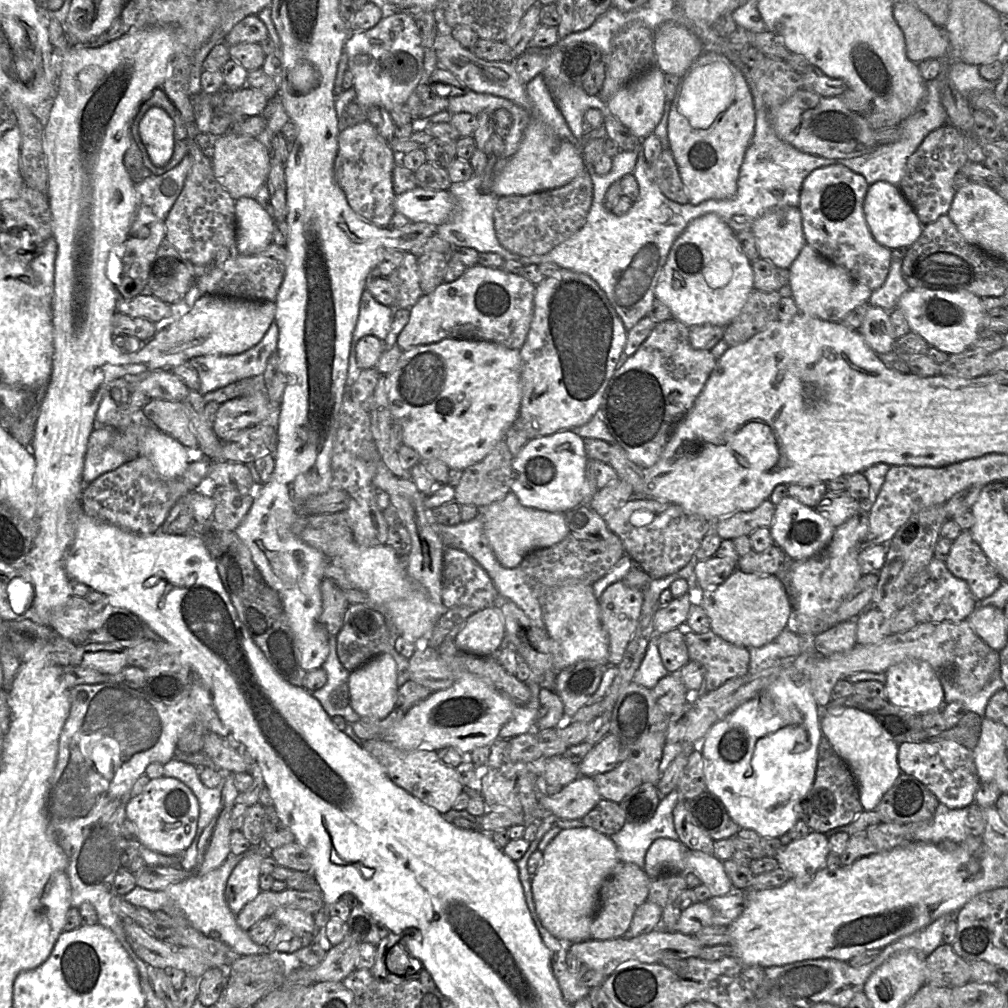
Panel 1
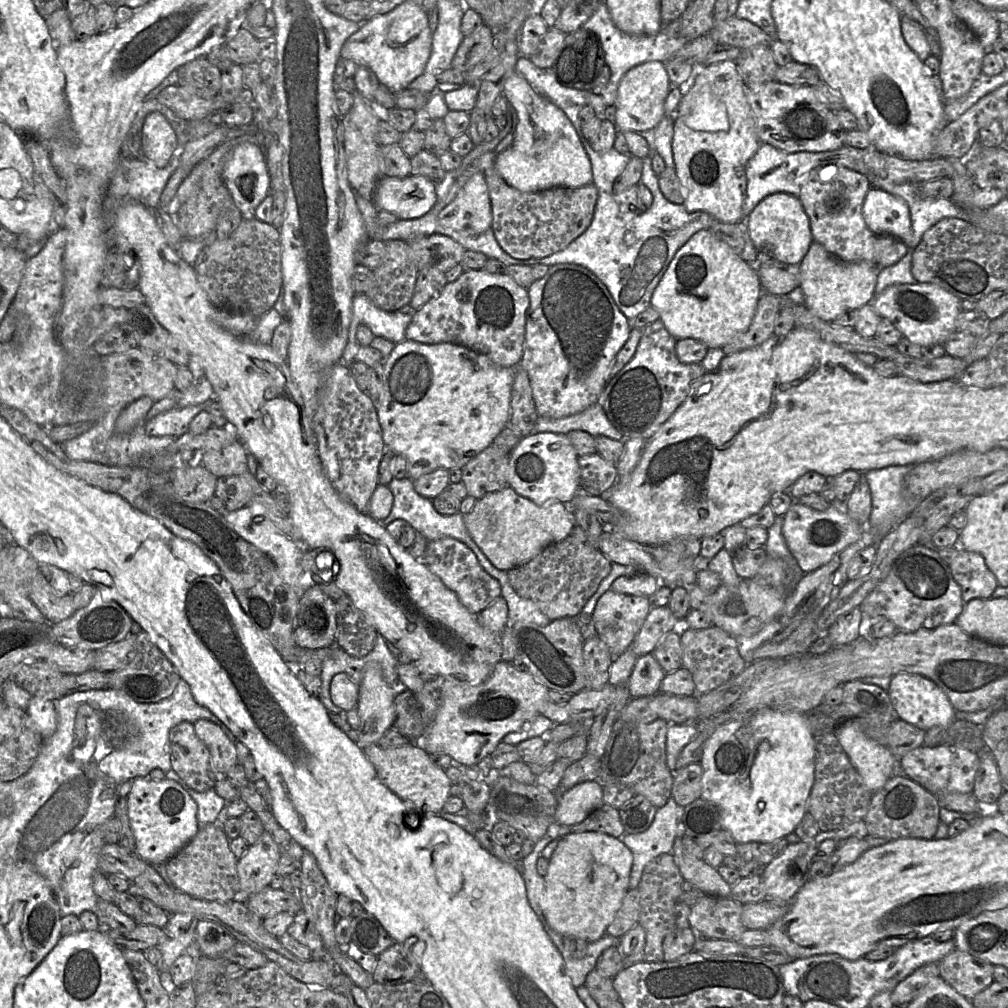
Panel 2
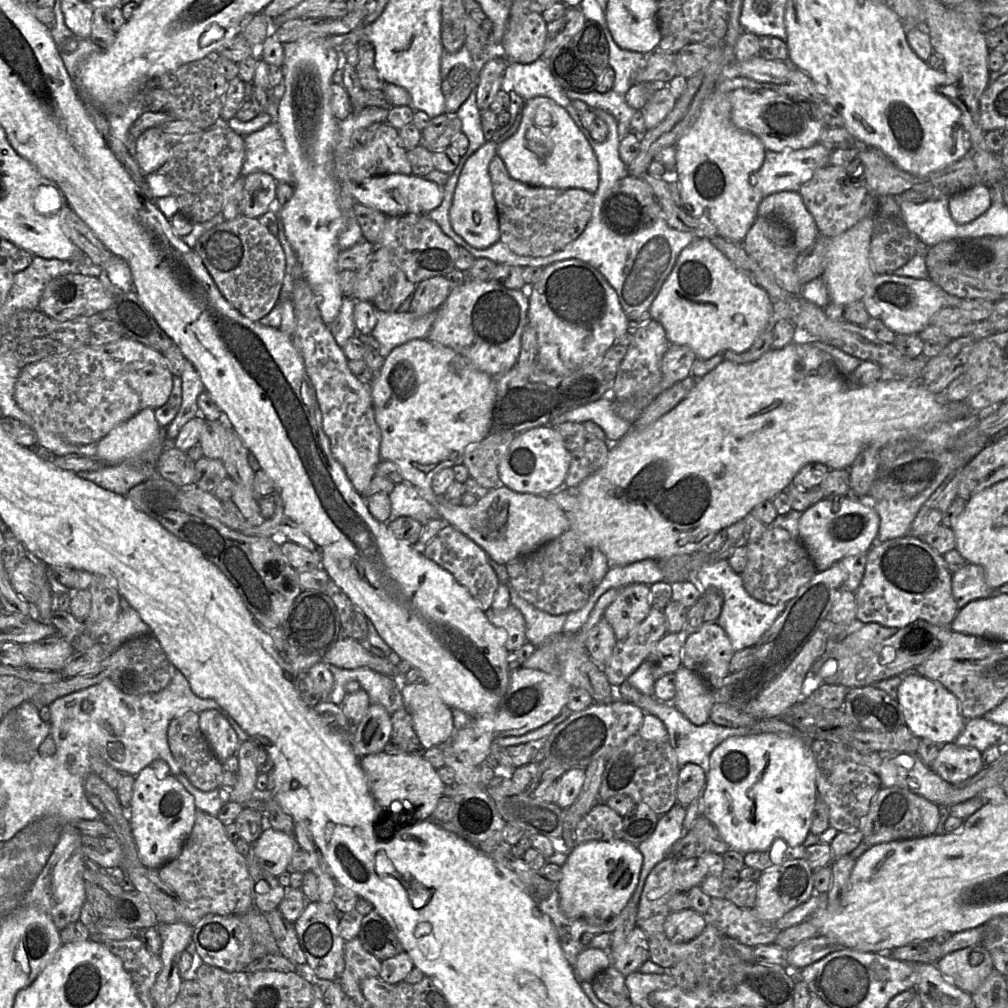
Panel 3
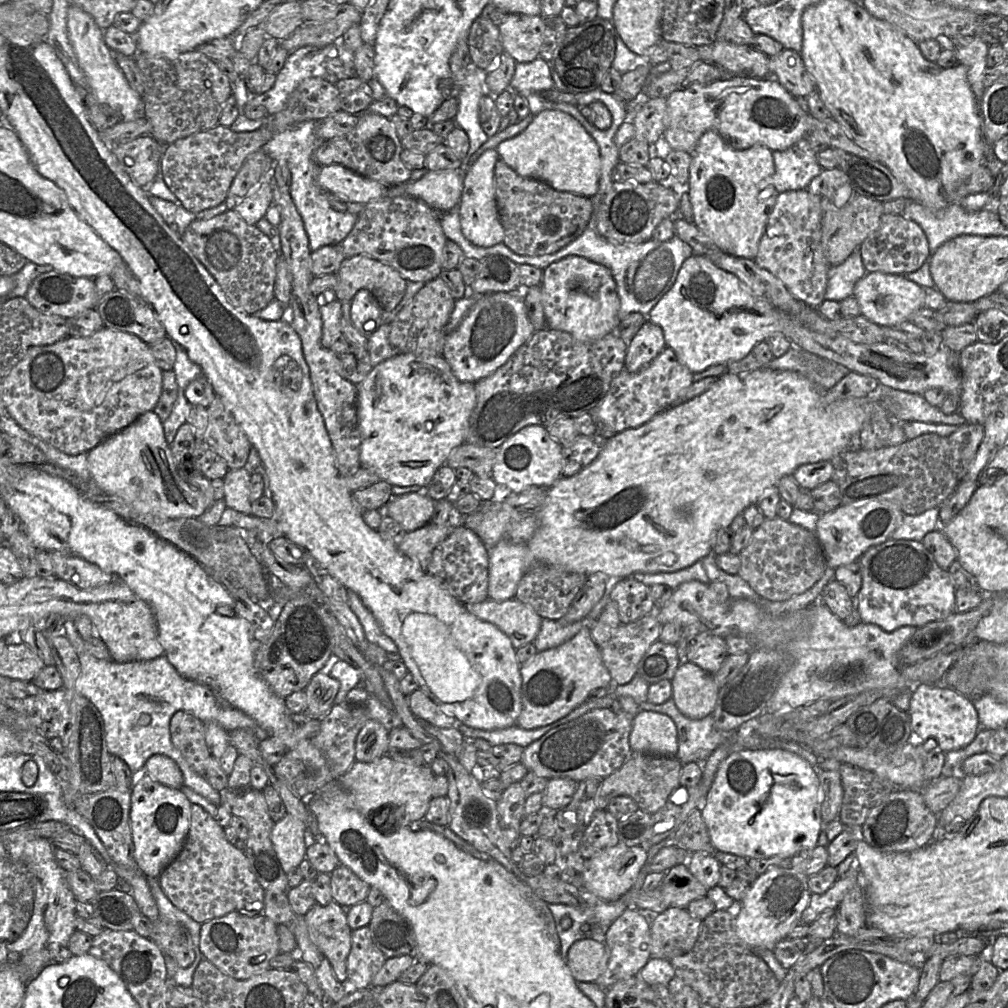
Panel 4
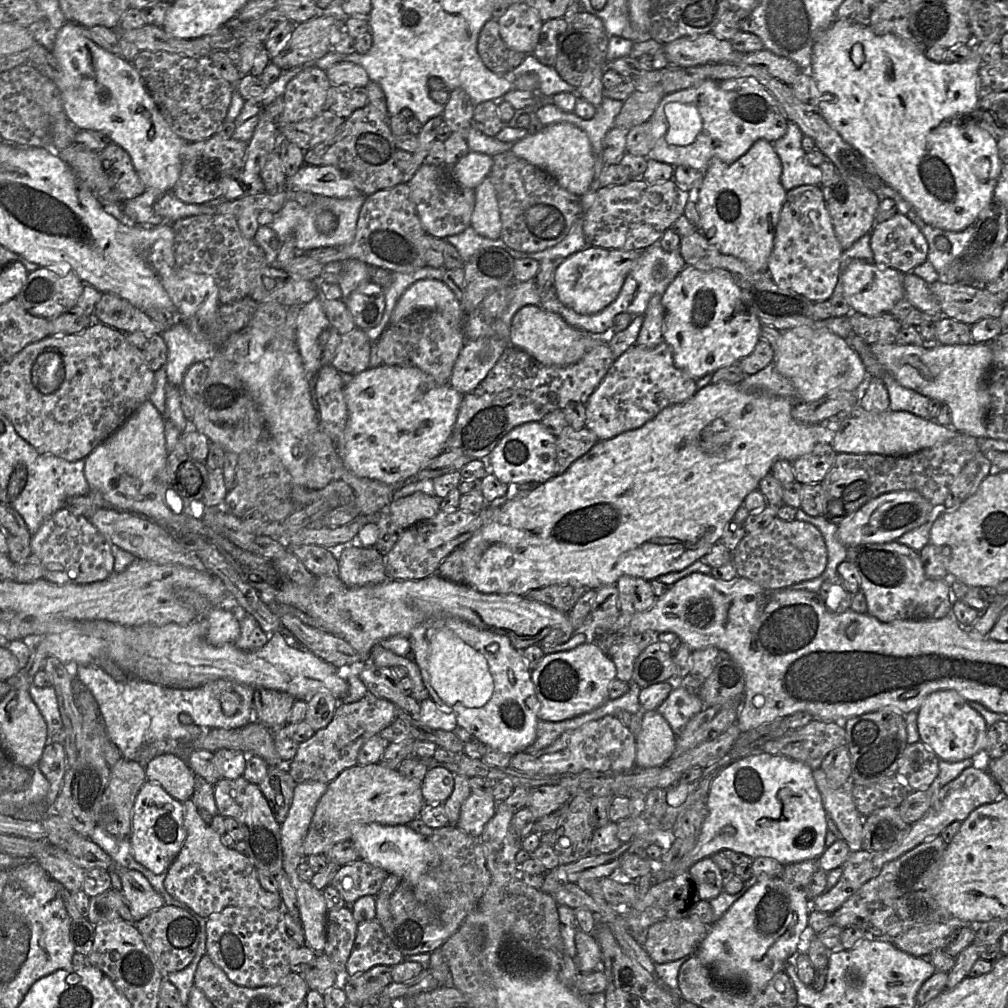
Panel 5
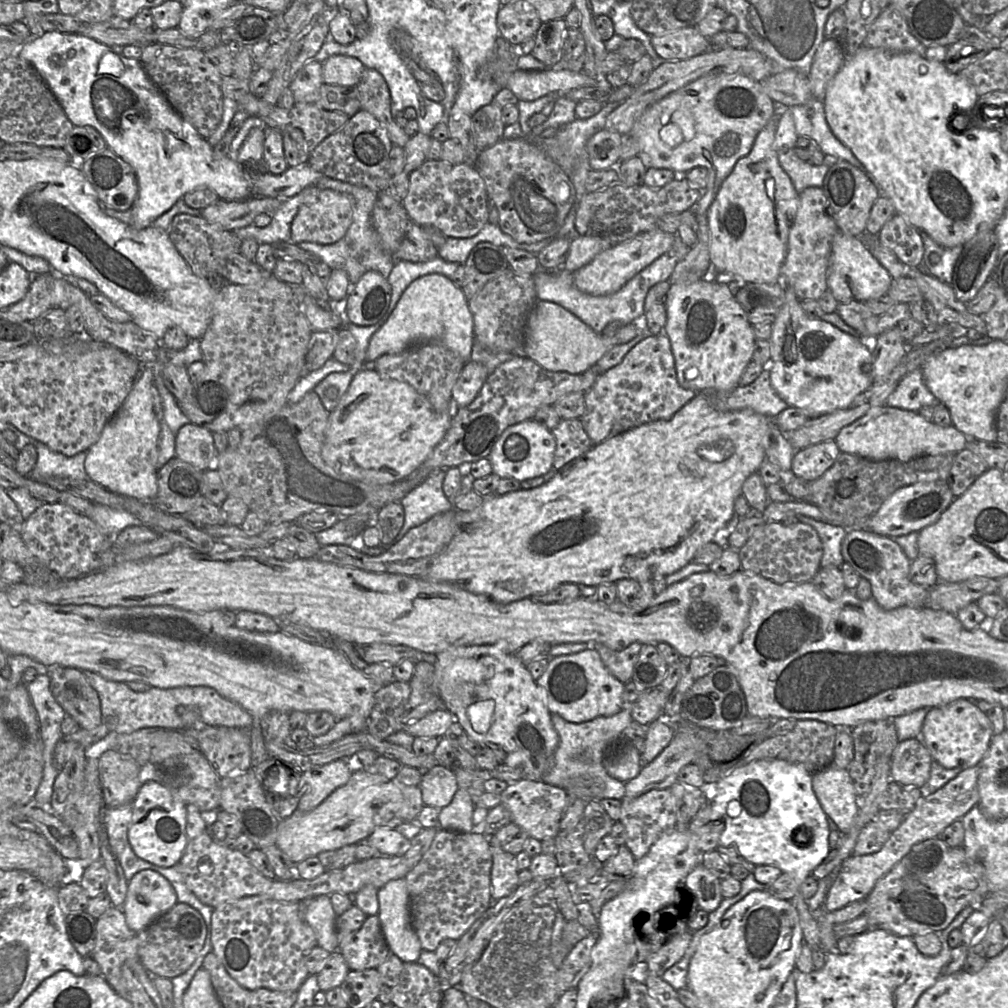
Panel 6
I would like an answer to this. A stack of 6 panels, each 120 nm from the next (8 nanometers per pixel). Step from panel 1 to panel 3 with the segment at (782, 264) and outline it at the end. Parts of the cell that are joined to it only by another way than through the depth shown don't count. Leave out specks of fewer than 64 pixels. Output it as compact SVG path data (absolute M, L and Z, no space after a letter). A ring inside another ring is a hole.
M781 191L765 196L757 215L777 219L786 225L799 252L810 247L819 236L815 221L798 192Z

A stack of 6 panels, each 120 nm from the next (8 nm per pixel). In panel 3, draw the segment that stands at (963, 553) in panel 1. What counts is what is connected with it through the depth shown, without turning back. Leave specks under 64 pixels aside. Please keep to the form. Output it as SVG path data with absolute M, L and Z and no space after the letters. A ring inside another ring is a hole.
M967 562L959 570L951 574L952 595L958 609L970 601L989 597L992 588L986 581L982 566Z

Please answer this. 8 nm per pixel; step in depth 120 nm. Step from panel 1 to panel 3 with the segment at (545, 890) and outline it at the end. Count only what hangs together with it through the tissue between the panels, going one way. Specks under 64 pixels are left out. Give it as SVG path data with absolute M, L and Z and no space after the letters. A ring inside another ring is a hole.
M625 840L588 841L576 845L567 855L561 866L562 877L556 883L559 894L559 906L569 918L587 920L608 920L618 915L631 898L640 875L643 856L637 846Z

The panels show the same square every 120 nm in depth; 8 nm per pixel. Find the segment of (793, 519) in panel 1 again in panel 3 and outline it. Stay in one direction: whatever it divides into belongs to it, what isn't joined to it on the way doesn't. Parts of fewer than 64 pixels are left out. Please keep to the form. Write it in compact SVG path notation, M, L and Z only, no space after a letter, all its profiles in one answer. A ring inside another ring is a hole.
M856 497L823 499L802 512L798 539L807 550L817 572L822 572L846 556L866 554L876 543L879 515L872 503Z

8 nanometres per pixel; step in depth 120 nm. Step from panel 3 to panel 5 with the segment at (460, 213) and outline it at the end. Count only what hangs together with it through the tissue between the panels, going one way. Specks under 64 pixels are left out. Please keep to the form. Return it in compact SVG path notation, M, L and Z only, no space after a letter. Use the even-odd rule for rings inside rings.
M489 176L474 189L475 207L471 224L475 232L489 239L501 238L502 223L495 188Z

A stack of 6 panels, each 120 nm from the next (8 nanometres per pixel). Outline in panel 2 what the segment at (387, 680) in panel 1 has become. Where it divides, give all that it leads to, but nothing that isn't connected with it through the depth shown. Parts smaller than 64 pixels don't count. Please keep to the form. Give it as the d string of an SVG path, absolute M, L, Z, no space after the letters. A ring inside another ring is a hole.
M375 662L369 663L359 684L356 706L360 719L357 745L362 750L370 744L377 744L393 725L395 697L384 681L380 666Z

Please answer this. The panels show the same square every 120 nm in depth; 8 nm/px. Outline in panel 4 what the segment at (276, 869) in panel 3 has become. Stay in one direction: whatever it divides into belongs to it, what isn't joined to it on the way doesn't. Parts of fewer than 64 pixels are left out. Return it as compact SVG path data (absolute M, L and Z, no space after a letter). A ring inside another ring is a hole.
M287 813L272 828L271 840L283 871L288 874L305 859L309 839L306 825L300 818Z

